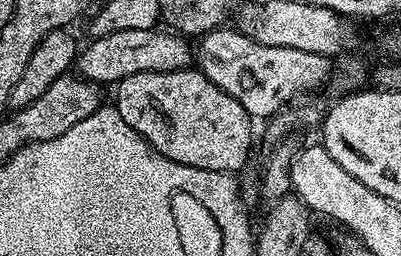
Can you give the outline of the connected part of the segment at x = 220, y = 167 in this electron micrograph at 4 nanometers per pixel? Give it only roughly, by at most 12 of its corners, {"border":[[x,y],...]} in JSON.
{"border":[[199,69],[116,84],[163,157],[237,173],[254,120]]}

